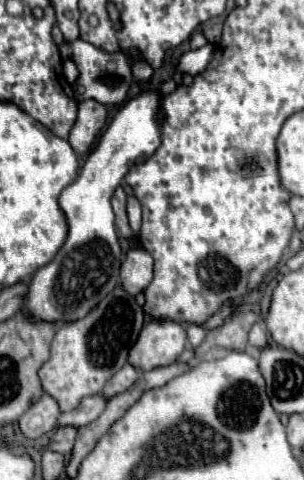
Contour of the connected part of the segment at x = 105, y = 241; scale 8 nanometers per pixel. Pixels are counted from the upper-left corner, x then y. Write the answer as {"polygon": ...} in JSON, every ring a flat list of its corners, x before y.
{"polygon":[[144,89,130,99,100,137,78,179,62,191,60,209,68,219,68,237,56,257,32,277,30,301,26,301,26,313,34,313,38,321,76,321,118,285,122,249,110,199,128,169,150,159,160,147,162,99,160,89]]}

